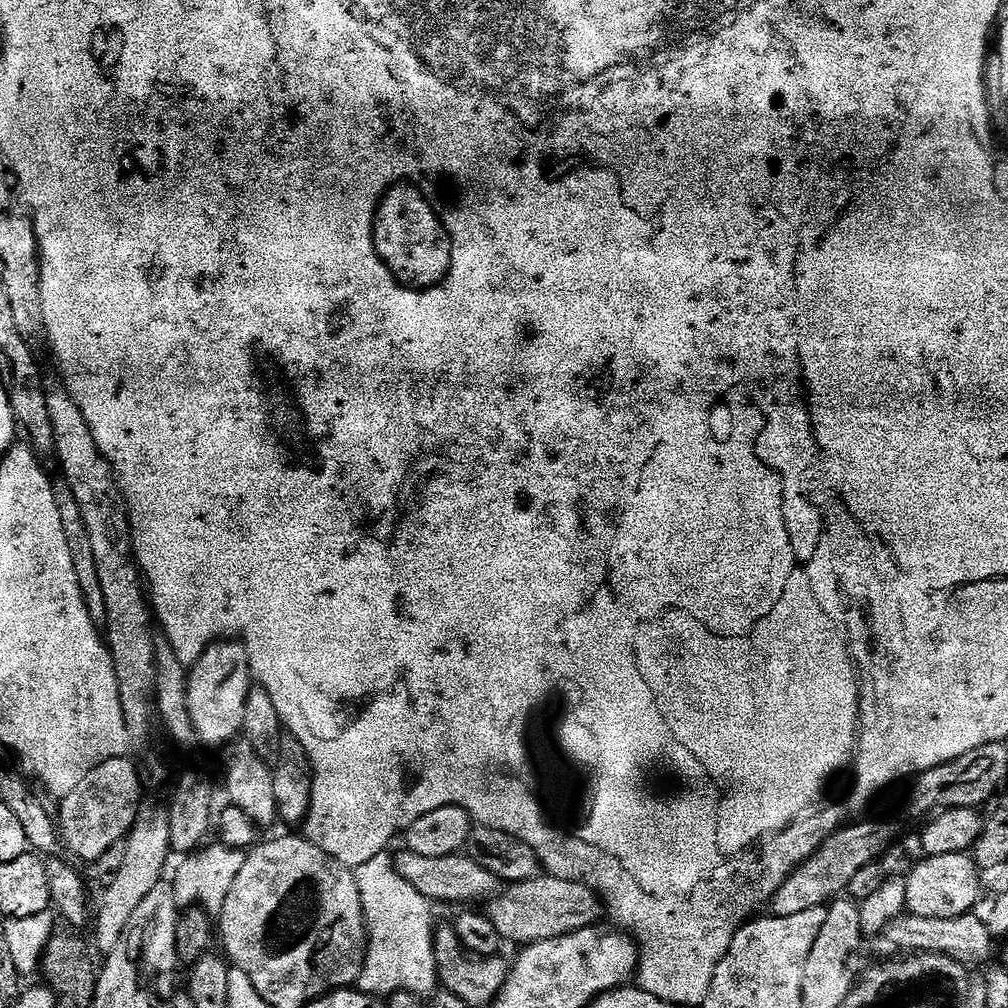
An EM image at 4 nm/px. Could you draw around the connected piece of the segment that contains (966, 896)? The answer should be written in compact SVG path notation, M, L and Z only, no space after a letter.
M942 854L929 856L916 864L905 879L907 911L922 918L958 918L969 915L980 900L982 872L971 855Z

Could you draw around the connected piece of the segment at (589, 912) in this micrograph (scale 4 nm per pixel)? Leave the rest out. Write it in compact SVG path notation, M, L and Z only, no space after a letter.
M547 874L534 880L523 880L521 884L509 883L487 901L486 908L487 918L494 922L494 930L498 930L501 941L513 940L519 946L562 938L583 928L591 928L600 914L602 916L602 900L594 890L585 884L563 881Z

